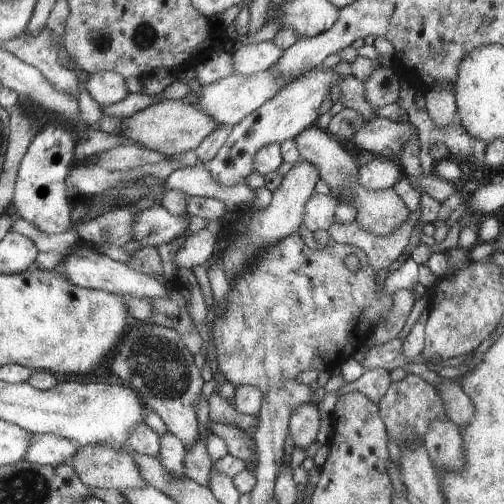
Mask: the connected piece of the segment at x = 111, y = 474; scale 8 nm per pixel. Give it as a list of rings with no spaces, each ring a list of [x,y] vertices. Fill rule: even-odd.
[[[111,445],[82,446],[70,460],[79,477],[94,488],[114,488],[121,493],[128,488],[146,486],[139,463],[132,454]]]

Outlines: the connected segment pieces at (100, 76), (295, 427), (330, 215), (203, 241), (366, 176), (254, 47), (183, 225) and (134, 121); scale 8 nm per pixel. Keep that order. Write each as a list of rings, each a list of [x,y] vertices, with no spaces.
[[[96,72],[90,74],[86,90],[100,106],[112,106],[128,96],[126,79],[116,72]]]
[[[306,402],[292,413],[290,422],[290,436],[295,448],[306,450],[316,441],[316,434],[320,428],[320,412],[317,405]]]
[[[315,192],[311,200],[307,202],[306,212],[304,213],[303,223],[314,232],[315,230],[328,230],[335,222],[334,214],[338,202],[334,196],[318,194]]]
[[[208,229],[193,231],[177,250],[175,260],[179,267],[194,268],[198,264],[206,265],[210,256],[217,252],[218,238]]]
[[[376,155],[360,169],[359,181],[368,190],[386,190],[393,187],[403,174],[398,160]]]
[[[272,40],[239,47],[231,56],[234,73],[248,76],[270,69],[282,56],[282,48],[278,48]]]
[[[156,206],[140,210],[140,214],[134,218],[134,232],[132,241],[139,243],[142,247],[157,247],[160,244],[172,242],[191,227],[190,216],[170,214],[166,207]]]
[[[182,99],[154,103],[130,117],[122,118],[120,122],[122,128],[116,135],[126,138],[130,143],[143,146],[146,150],[169,157],[198,148],[204,138],[219,126],[212,115],[204,114],[203,110],[190,106]]]

